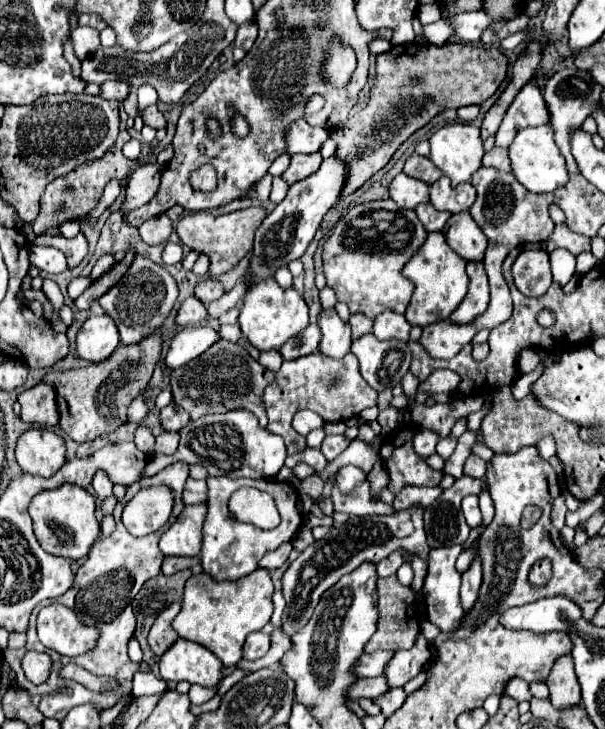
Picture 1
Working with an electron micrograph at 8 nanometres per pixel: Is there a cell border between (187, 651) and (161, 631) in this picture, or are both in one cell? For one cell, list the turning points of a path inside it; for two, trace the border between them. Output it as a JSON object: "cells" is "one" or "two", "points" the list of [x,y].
{"cells":"two","points":[[159,658],[163,656],[165,652],[168,652],[169,648],[172,648],[173,644],[176,644],[177,640],[179,640],[180,637]]}

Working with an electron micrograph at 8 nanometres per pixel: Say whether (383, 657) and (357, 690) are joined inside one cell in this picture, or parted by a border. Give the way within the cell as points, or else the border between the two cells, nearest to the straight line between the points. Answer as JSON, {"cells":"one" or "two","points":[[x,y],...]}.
{"cells":"two","points":[[358,679],[374,678],[377,676],[384,675]]}

